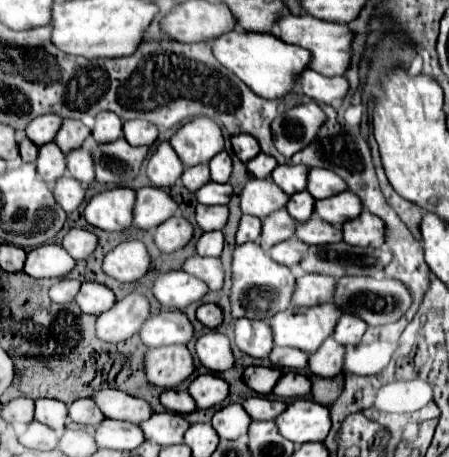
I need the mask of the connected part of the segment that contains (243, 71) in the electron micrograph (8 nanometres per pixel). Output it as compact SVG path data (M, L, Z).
M235 28L227 34L221 34L215 42L211 42L211 46L213 46L215 58L225 68L229 68L235 76L239 76L257 96L265 100L277 100L293 92L297 86L299 74L307 70L311 62L309 50L295 46L295 44L287 44L269 32L261 34L261 32L249 32L249 30Z

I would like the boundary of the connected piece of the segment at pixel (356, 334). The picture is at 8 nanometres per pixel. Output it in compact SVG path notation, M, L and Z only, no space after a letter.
M343 314L341 320L337 322L337 328L333 332L333 338L343 344L343 346L357 346L367 330L367 324L359 320L353 314Z

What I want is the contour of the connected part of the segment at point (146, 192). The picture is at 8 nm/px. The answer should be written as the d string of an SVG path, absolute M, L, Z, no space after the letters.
M139 188L135 202L133 224L141 230L151 230L163 224L177 212L177 202L161 188Z

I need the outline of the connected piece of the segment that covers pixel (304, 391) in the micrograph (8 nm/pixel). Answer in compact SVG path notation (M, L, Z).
M297 370L285 372L285 376L277 382L277 388L273 388L273 396L277 398L305 398L309 392L311 378Z

